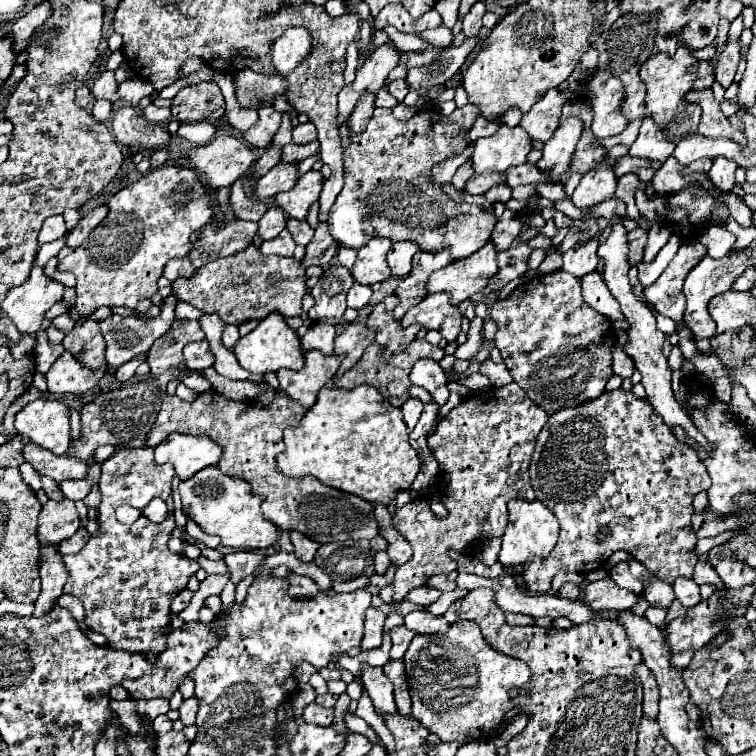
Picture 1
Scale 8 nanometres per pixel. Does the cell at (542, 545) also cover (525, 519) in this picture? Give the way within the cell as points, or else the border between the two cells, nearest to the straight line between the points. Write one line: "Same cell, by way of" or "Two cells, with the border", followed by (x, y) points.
Same cell, by way of (538, 530)

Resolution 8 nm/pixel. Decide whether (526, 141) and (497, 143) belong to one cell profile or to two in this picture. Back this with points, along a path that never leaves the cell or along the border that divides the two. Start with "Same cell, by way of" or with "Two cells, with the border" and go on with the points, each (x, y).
Same cell, by way of (511, 145)

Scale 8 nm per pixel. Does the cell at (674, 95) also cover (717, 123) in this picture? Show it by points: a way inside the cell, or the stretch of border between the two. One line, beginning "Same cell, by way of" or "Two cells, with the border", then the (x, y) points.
Two cells, with the border (693, 89), (690, 93), (686, 94), (686, 100), (689, 103), (694, 103), (698, 106), (701, 106), (701, 120), (697, 127), (697, 133)

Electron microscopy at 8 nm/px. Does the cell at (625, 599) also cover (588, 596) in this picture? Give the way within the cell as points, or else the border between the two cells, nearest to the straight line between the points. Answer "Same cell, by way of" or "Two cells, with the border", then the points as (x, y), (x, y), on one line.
Same cell, by way of (590, 595)

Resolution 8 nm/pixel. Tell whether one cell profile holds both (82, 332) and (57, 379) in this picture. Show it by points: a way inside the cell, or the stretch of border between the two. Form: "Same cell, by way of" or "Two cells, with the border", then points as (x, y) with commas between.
Two cells, with the border (65, 351), (71, 352), (79, 361), (82, 361), (84, 366), (90, 367), (92, 370), (101, 368), (105, 361)

